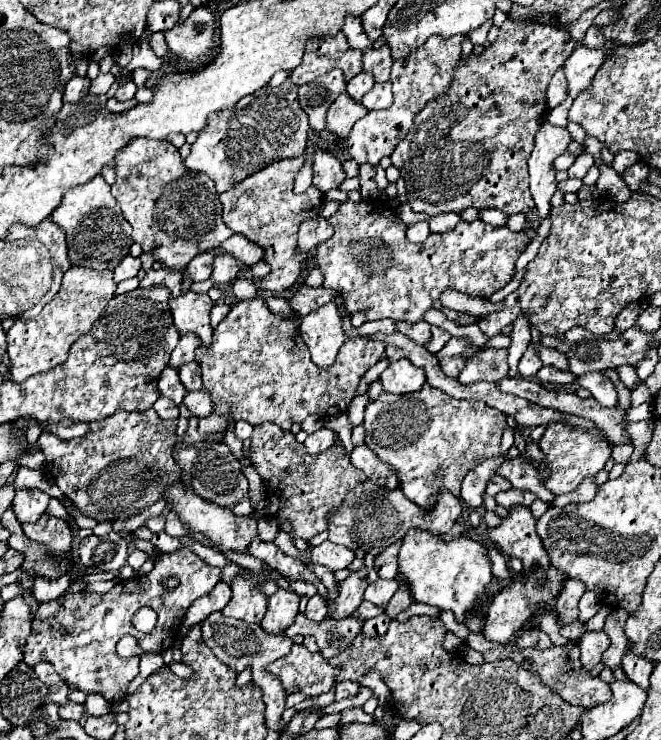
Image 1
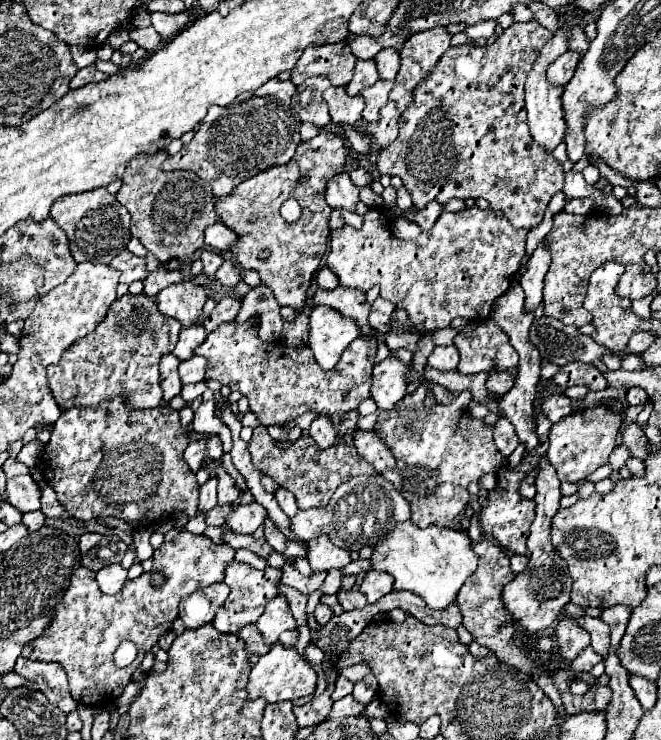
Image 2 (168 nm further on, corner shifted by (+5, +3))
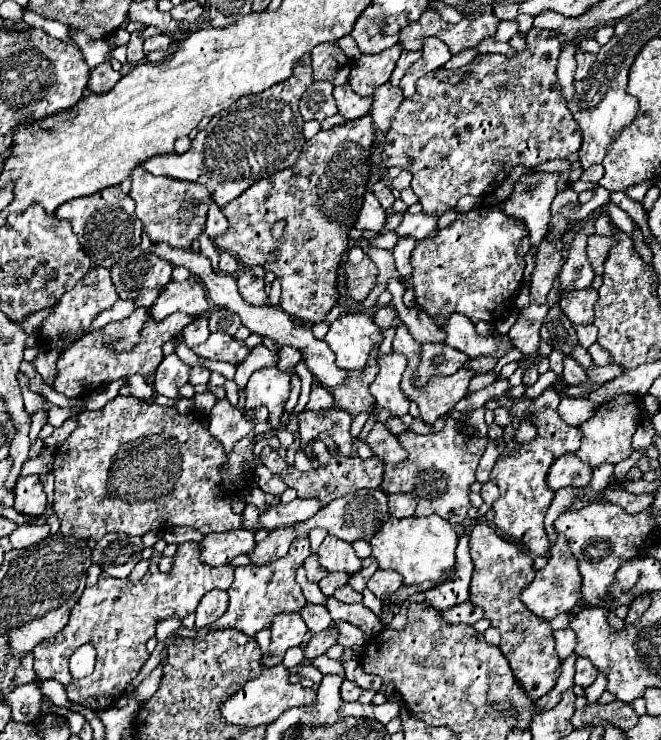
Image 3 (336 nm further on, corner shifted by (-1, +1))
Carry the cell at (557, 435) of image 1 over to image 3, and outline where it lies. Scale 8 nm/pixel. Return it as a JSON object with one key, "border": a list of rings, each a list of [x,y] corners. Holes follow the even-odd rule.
{"border":[[[621,394],[617,398],[613,398],[611,402],[605,402],[597,408],[595,416],[591,420],[587,420],[585,424],[581,424],[583,430],[583,440],[581,440],[581,448],[577,450],[577,456],[591,464],[593,468],[599,466],[601,462],[611,462],[617,464],[625,458],[631,456],[633,448],[631,448],[631,438],[637,430],[641,422],[641,408],[637,398],[633,398],[631,394]]]}

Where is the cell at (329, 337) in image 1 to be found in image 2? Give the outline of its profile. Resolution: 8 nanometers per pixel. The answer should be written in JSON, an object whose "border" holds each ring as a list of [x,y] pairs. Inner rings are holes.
{"border":[[[315,306],[309,318],[309,348],[321,368],[331,370],[341,352],[359,336],[353,320],[341,316],[329,306]]]}

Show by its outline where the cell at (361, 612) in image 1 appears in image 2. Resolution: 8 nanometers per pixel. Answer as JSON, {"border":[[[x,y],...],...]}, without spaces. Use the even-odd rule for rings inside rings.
{"border":[[[339,590],[337,598],[339,598],[339,604],[343,606],[343,610],[357,610],[357,608],[365,608],[367,606],[367,600],[365,600],[365,596],[361,592]]]}

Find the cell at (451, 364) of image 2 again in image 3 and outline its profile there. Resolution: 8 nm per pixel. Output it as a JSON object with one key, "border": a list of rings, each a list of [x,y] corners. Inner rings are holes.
{"border":[[[423,344],[421,346],[421,364],[415,370],[415,388],[423,388],[433,376],[451,376],[455,374],[465,362],[467,354],[441,346],[441,344]]]}

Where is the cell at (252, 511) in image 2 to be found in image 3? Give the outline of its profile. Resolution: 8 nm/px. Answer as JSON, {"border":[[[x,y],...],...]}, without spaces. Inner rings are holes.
{"border":[[[297,498],[289,504],[277,504],[261,514],[261,528],[275,530],[279,526],[291,526],[297,522],[305,522],[305,520],[313,518],[321,508],[323,506],[317,498],[311,498],[311,500]]]}

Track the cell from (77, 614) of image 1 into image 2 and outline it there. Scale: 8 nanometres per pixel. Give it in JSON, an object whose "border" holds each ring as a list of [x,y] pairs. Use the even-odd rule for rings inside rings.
{"border":[[[179,530],[153,552],[153,572],[163,572],[163,588],[155,590],[151,586],[151,572],[143,572],[139,578],[127,580],[115,596],[103,594],[95,582],[95,574],[81,566],[71,576],[63,598],[55,604],[49,628],[23,646],[23,656],[61,664],[69,676],[75,702],[85,706],[113,702],[123,694],[123,688],[131,682],[133,672],[151,646],[157,644],[159,636],[171,630],[181,598],[215,582],[223,582],[223,570],[233,560],[233,554],[235,550],[227,544],[215,544],[207,536]],[[123,640],[131,640],[137,646],[137,658],[127,668],[119,668],[113,662],[113,654]]]}

